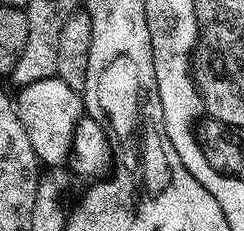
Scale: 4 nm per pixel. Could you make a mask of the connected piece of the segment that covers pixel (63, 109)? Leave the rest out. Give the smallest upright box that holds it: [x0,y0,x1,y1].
[16,76,84,165]

